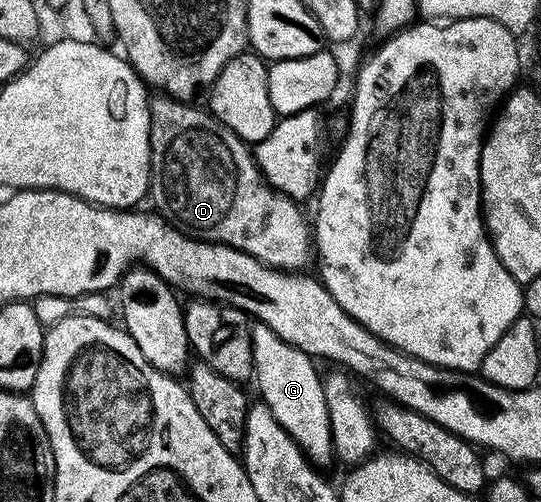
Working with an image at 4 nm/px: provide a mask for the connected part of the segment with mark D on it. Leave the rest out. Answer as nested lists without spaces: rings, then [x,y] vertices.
[[[157,94],[152,97],[149,101],[149,109],[151,110],[151,174],[153,177],[149,179],[149,196],[151,197],[151,201],[153,200],[152,207],[156,209],[160,215],[164,216],[166,220],[169,221],[170,224],[173,225],[174,228],[178,228],[180,232],[184,232],[187,236],[193,236],[196,240],[209,240],[212,244],[226,244],[227,246],[231,246],[232,248],[239,249],[240,252],[246,252],[247,254],[251,254],[255,259],[259,262],[263,262],[269,268],[280,268],[282,270],[305,270],[305,268],[309,264],[309,259],[314,259],[315,256],[315,232],[311,227],[311,220],[304,216],[301,213],[302,205],[298,203],[296,200],[292,200],[290,196],[285,196],[282,192],[278,192],[276,188],[272,188],[268,182],[265,180],[264,174],[261,172],[261,167],[257,165],[257,160],[253,156],[250,145],[246,144],[244,140],[241,140],[230,128],[227,126],[223,126],[218,122],[218,120],[213,116],[212,112],[206,110],[201,106],[194,106],[191,104],[184,104],[183,102],[179,102],[178,100],[173,100],[170,96],[164,94]]]

